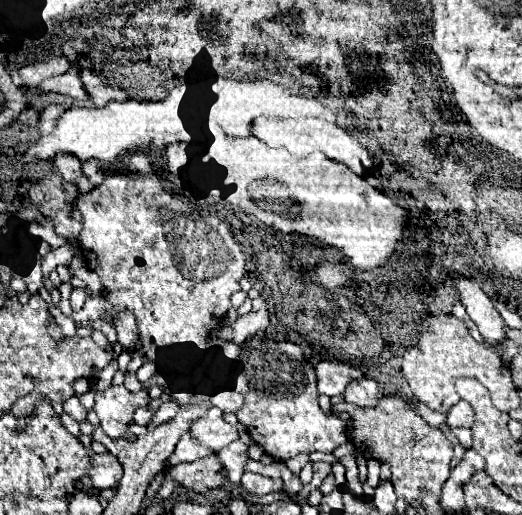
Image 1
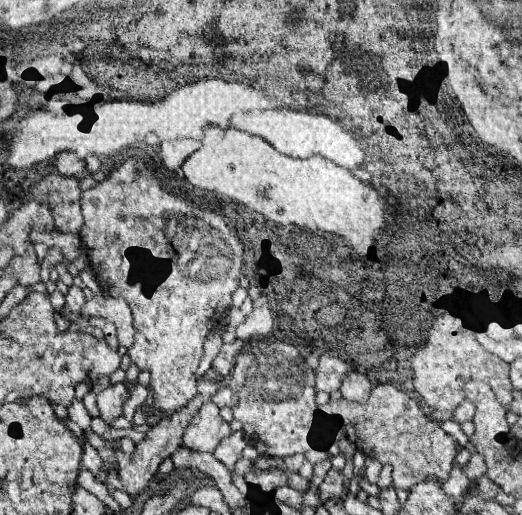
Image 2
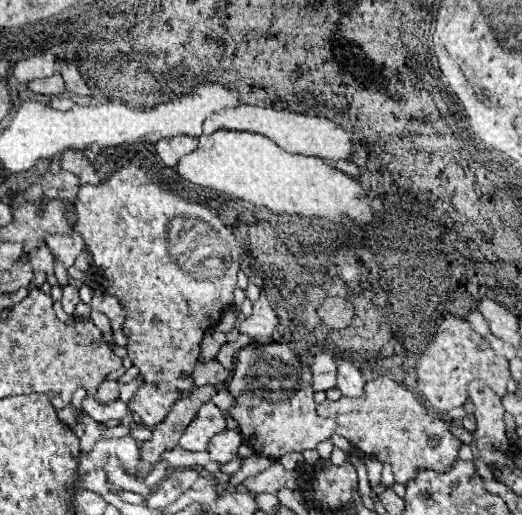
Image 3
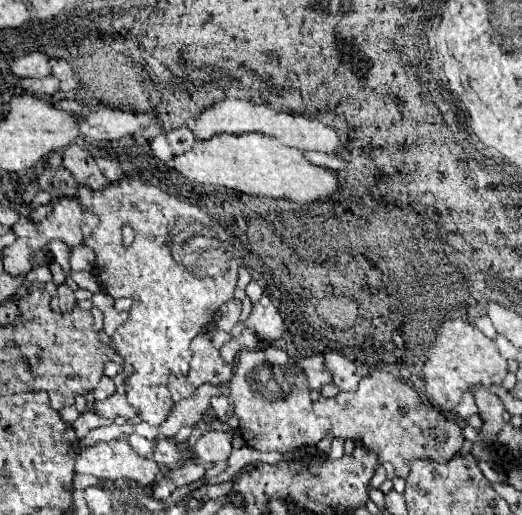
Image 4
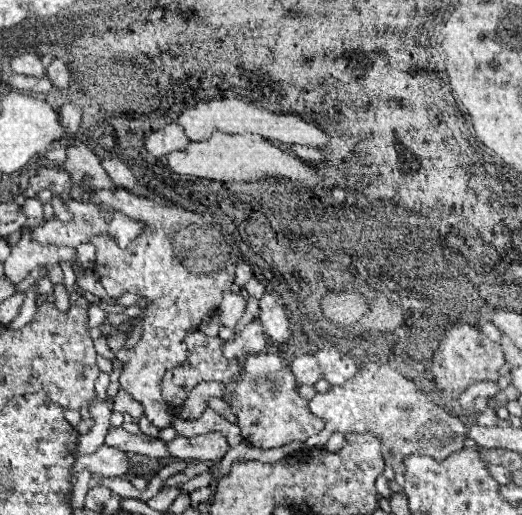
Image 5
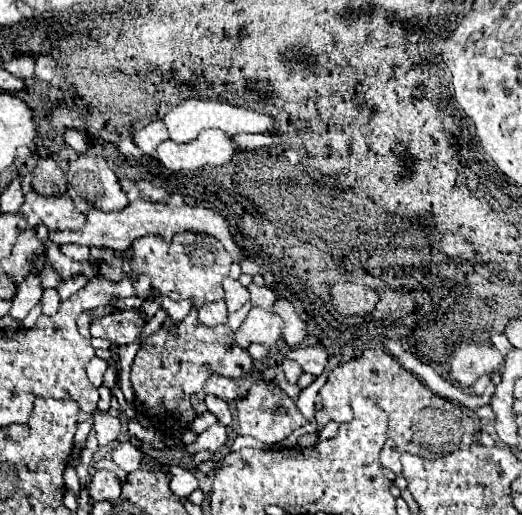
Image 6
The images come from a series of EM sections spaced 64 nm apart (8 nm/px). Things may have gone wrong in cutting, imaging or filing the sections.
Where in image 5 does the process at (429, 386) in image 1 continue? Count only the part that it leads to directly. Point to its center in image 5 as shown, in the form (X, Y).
(464, 356)

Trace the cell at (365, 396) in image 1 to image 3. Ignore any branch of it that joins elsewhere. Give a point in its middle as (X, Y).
(350, 382)

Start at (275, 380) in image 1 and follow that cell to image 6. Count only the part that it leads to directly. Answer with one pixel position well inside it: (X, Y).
(267, 413)

